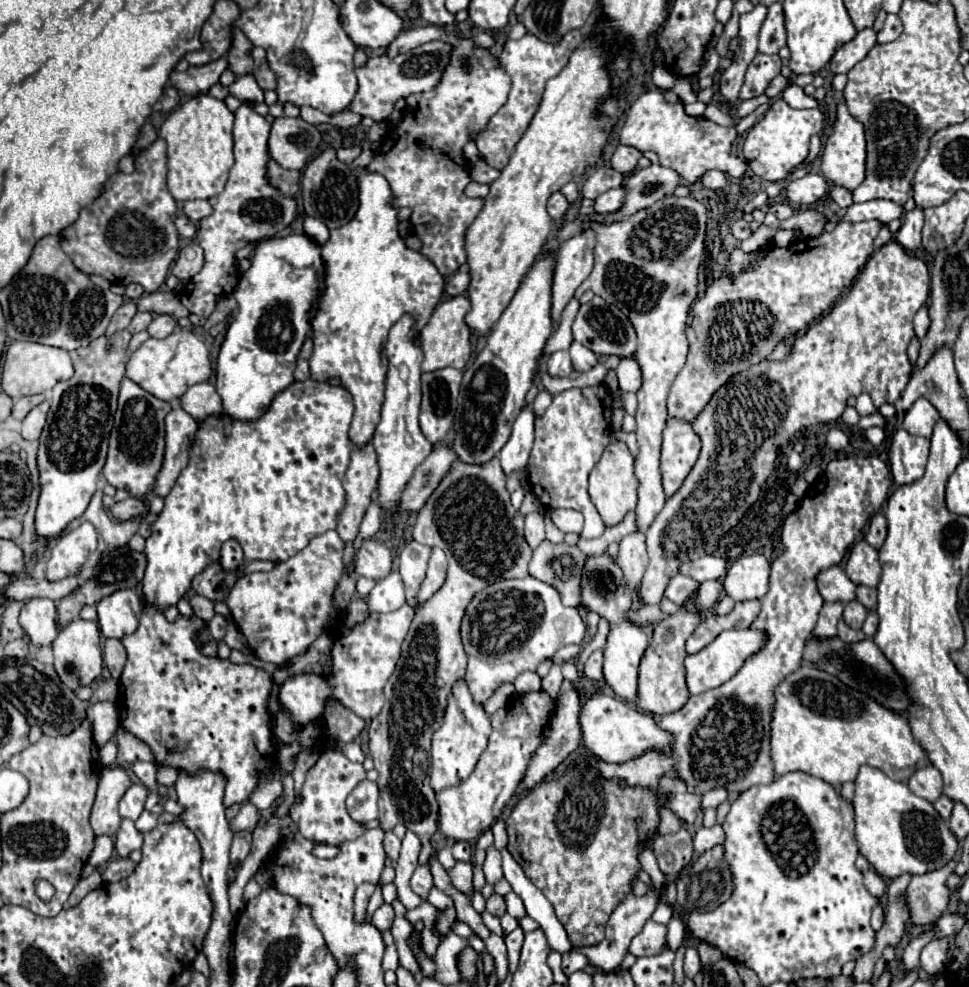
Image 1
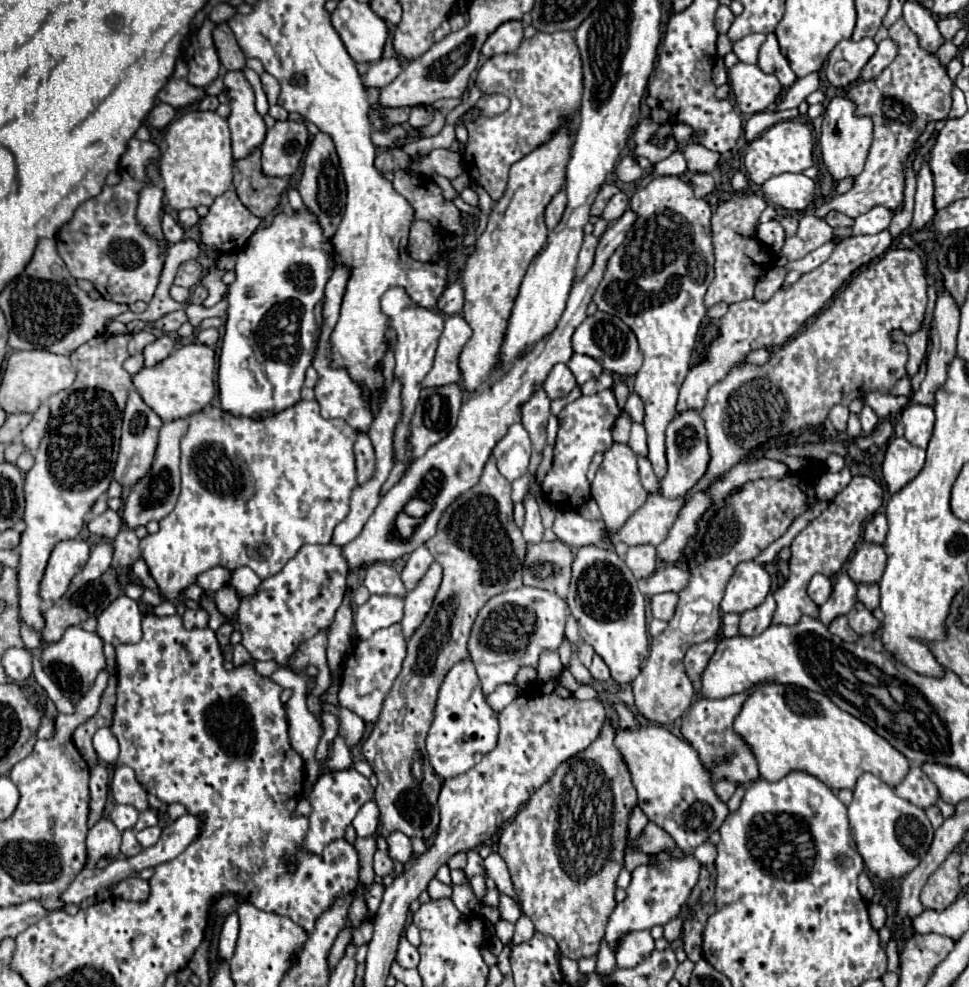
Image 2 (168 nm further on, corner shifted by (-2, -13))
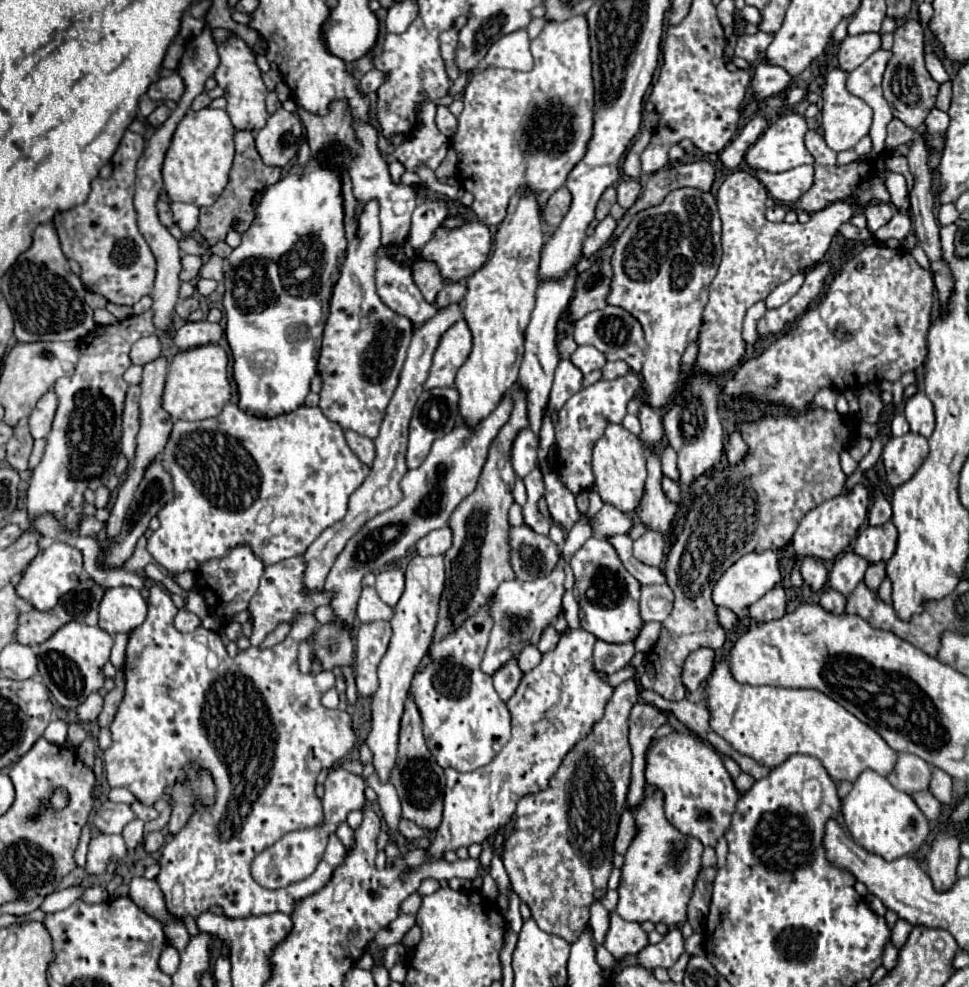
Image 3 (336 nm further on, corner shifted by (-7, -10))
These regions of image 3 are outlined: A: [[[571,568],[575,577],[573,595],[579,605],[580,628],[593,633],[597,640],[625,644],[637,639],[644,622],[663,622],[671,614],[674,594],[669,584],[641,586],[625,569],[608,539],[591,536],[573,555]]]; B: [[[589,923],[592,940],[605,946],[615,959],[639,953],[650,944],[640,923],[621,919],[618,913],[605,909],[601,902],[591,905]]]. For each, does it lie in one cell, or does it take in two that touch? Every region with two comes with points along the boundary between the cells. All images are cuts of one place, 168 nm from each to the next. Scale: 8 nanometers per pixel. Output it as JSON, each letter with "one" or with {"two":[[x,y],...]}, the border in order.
{"A":{"two":[[642,586],[640,588],[638,606],[639,615],[644,621]]},"B":{"two":[[610,912],[609,924],[602,943]]}}

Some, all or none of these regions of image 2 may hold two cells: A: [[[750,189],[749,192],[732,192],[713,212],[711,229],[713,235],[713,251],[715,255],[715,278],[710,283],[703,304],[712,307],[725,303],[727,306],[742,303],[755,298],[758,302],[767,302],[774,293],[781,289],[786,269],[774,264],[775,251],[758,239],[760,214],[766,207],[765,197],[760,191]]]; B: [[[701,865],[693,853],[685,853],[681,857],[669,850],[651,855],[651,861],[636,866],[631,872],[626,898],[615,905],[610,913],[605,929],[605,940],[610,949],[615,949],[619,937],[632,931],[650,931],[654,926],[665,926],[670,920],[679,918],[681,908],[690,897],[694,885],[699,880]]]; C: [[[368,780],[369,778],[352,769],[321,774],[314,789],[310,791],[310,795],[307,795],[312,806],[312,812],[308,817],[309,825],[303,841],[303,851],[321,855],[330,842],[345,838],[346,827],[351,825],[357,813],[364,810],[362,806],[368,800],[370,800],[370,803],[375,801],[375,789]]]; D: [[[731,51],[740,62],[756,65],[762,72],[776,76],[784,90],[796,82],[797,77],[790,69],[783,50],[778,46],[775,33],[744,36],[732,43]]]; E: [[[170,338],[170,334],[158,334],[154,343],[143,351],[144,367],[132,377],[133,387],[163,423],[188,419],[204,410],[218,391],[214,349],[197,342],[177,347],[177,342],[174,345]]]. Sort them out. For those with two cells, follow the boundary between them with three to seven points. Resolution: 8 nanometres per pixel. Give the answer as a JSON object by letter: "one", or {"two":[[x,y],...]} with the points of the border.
{"A":{"two":[[774,265],[767,270],[764,277],[756,285],[754,289],[755,297]]},"B":"one","C":"one","D":{"two":[[767,35],[759,47],[755,64]]},"E":{"two":[[177,347],[152,367],[144,367]]}}

